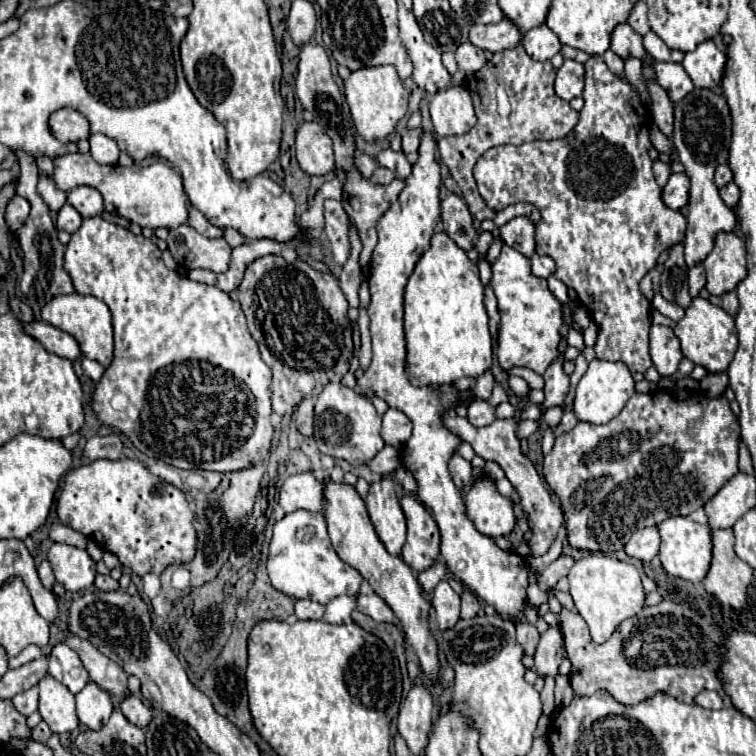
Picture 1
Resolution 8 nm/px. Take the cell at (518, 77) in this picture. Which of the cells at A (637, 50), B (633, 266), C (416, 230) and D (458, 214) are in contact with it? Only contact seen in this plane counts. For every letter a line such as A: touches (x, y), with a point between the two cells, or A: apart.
A: apart
B: touches (513, 144)
C: touches (438, 156)
D: touches (467, 207)

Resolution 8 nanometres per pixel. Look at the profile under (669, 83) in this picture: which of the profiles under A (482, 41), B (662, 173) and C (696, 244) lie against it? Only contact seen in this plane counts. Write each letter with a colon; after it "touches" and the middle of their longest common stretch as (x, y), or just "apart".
A: apart
B: apart
C: touches (685, 97)

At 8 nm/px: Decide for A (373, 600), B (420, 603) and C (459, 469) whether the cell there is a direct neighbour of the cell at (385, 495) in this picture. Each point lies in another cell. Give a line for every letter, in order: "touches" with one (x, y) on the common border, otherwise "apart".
A: apart
B: touches (377, 533)
C: apart

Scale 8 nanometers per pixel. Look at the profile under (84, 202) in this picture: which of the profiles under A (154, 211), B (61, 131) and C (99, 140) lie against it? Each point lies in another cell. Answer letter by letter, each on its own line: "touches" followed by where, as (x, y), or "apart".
A: touches (94, 189)
B: apart
C: apart

